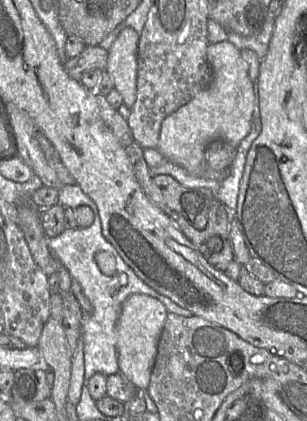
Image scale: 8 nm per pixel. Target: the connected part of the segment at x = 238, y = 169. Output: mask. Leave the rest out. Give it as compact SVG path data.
M255 81L254 83L254 94L252 129L238 146L234 162L230 167L228 174L220 181L220 187L216 192L217 199L223 203L228 210L236 211L240 183L245 169L247 154L254 140L260 135L262 128L258 81Z

